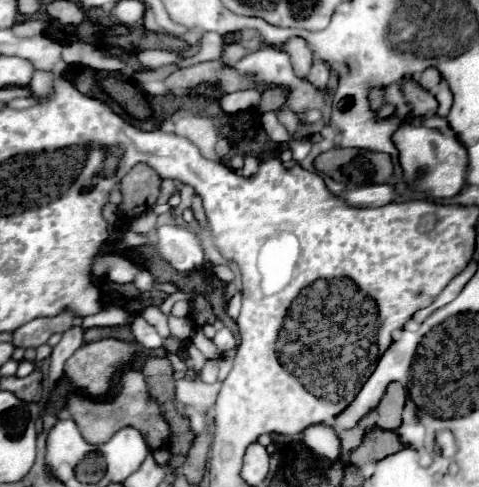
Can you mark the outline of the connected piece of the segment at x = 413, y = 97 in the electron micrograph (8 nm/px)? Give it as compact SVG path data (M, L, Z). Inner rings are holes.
M407 81L407 83L401 87L401 91L403 91L403 95L411 101L413 113L417 113L417 115L435 113L437 107L439 107L439 101L435 99L435 95L433 95L431 91L421 89L415 81Z

